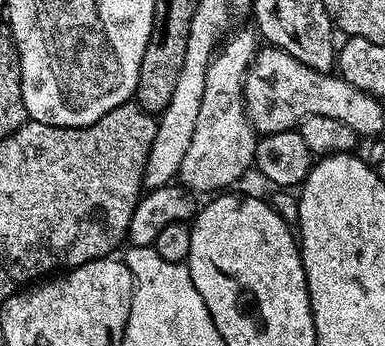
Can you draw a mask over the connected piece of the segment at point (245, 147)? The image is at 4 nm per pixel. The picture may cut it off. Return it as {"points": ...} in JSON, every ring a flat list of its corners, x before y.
{"points":[[235,29,223,40,218,52,211,58,211,65,205,75,205,97,201,97,201,113,197,113,197,129,193,133,193,142,189,144,189,153,185,153,185,161,181,161,177,179,182,186,192,192,211,191,207,193,219,193,230,183,235,183,248,170,252,170,255,161,255,145,257,132,251,126,247,116,247,103,243,99,243,90,247,81,247,68,255,59,257,50,257,35,254,30,239,31]]}

